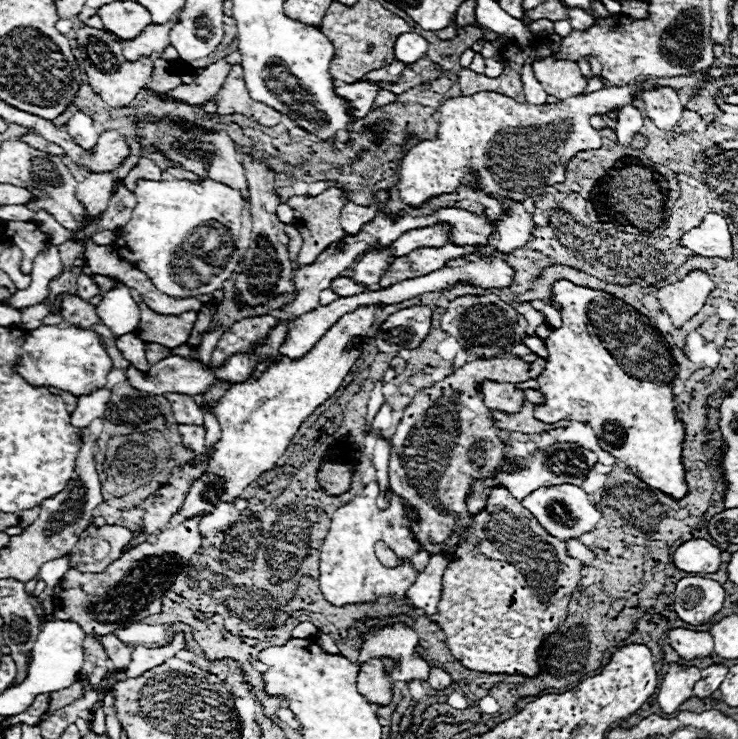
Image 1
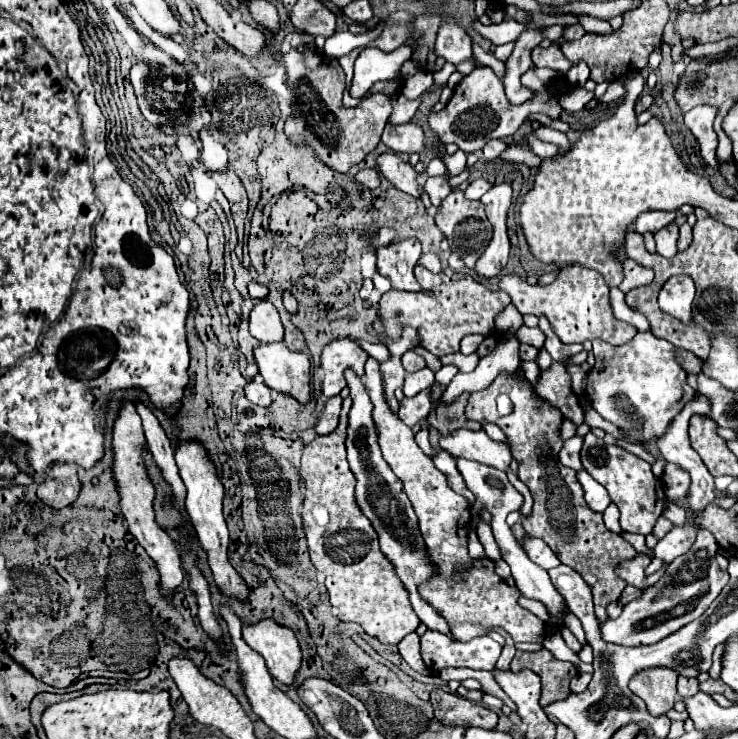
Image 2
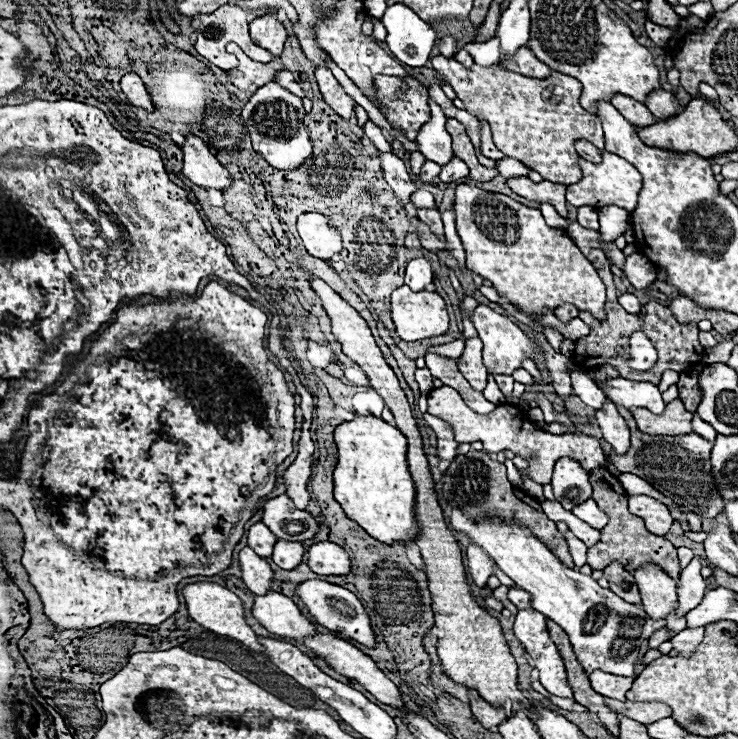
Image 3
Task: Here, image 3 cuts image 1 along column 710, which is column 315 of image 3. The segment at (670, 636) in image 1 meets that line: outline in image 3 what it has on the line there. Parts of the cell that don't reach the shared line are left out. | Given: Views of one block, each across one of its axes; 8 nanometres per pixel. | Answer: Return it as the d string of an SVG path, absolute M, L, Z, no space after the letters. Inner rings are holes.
M318 634L316 638L306 638L304 642L312 652L316 652L318 656L322 656L330 668L334 668L336 672L340 672L342 676L350 678L350 680L356 680L358 684L362 684L378 702L382 704L388 704L388 706L394 706L394 708L400 708L402 706L402 696L400 696L400 690L382 674L382 670L376 668L376 664L366 656L362 654L358 648L354 648L350 642L346 640L340 640L340 638L334 638L330 634Z

